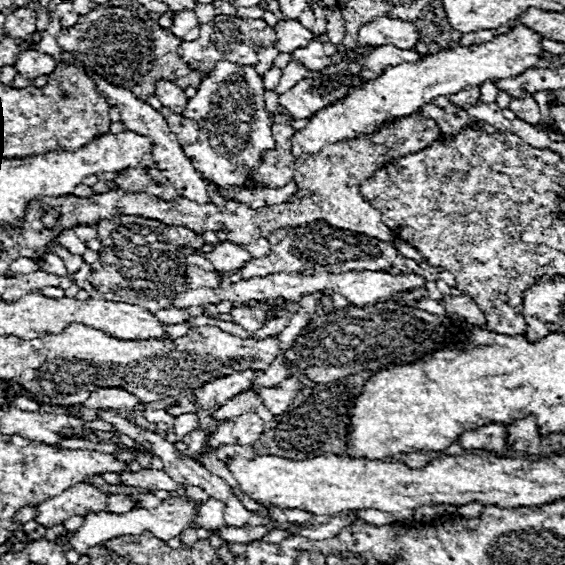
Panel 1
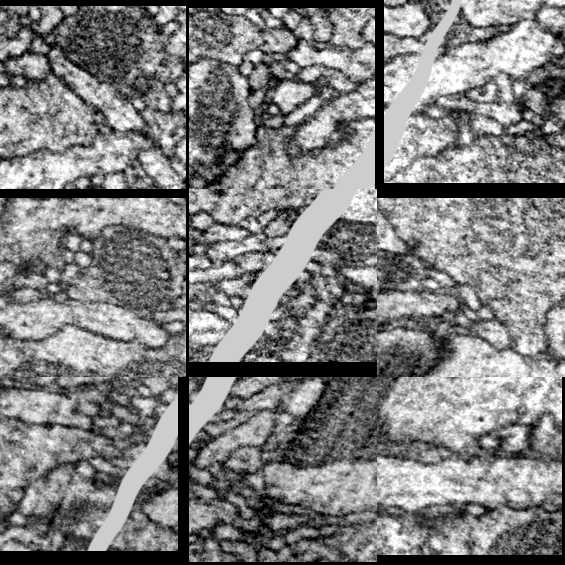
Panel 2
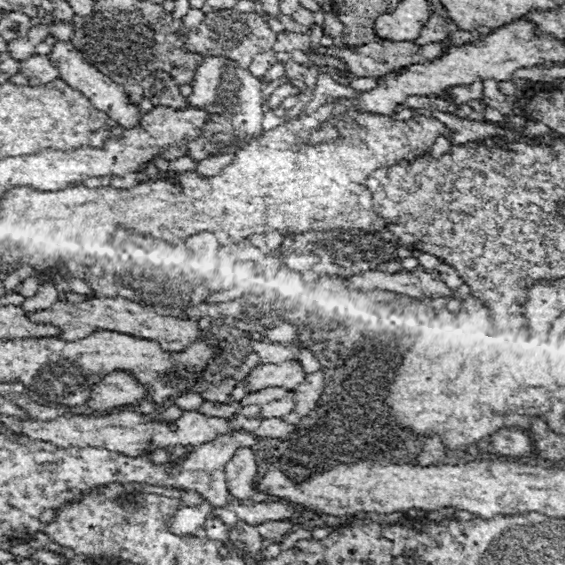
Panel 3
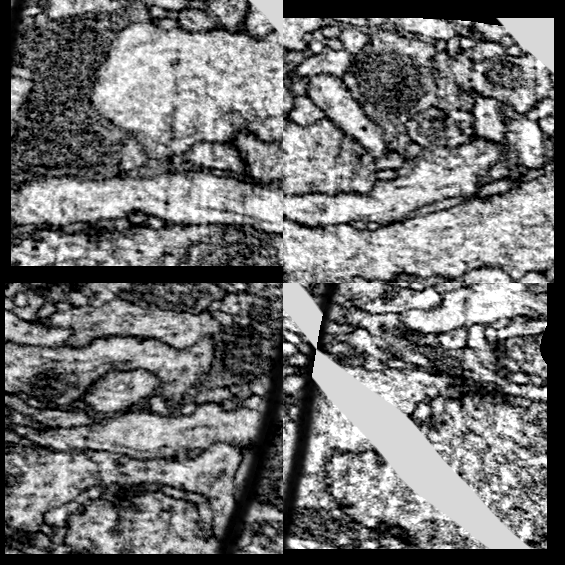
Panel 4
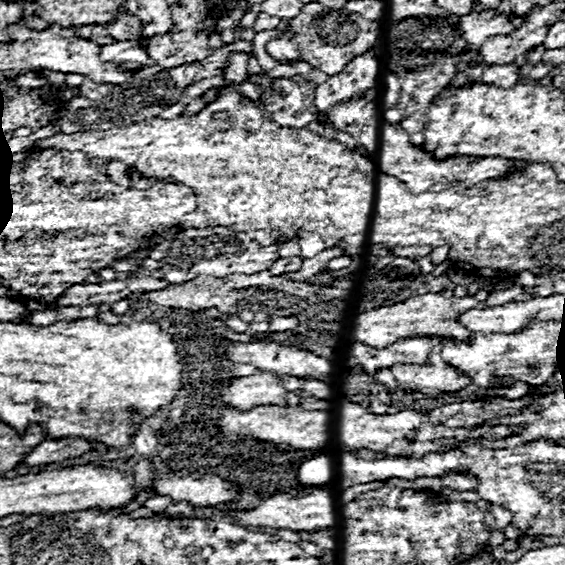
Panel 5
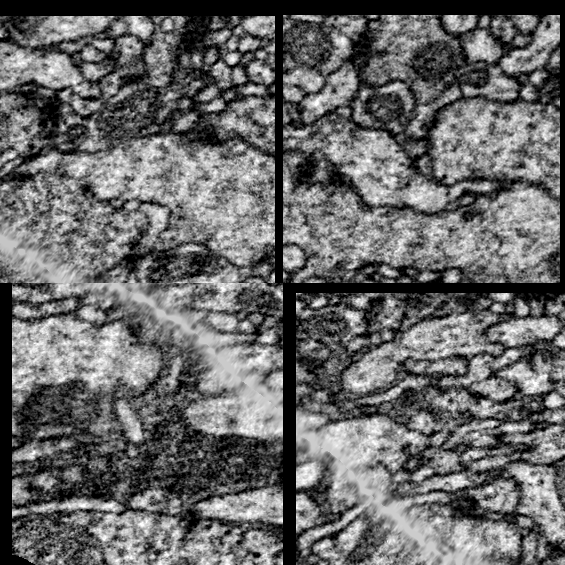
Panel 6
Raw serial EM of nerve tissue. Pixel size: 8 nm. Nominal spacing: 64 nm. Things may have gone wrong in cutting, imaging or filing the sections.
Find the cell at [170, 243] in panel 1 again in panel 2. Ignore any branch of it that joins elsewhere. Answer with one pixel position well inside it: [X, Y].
[135, 269]

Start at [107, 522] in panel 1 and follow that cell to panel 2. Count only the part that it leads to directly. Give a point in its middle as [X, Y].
[173, 508]

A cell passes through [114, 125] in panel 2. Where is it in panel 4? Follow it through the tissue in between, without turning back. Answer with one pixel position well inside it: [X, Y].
[326, 90]

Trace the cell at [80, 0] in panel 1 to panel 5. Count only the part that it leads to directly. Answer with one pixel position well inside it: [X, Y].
[459, 3]

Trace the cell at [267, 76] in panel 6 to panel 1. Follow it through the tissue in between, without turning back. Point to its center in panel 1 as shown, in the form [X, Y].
[292, 35]

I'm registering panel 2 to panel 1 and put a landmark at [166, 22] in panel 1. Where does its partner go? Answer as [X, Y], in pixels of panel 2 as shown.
[147, 19]

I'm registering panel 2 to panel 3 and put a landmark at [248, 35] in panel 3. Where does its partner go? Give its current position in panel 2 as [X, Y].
[237, 36]

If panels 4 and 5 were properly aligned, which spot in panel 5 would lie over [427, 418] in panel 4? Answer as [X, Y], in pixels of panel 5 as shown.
[126, 170]

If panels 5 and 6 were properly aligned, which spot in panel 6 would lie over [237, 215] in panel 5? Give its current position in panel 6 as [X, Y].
[214, 234]

